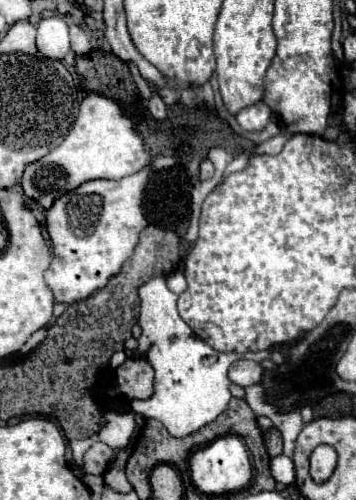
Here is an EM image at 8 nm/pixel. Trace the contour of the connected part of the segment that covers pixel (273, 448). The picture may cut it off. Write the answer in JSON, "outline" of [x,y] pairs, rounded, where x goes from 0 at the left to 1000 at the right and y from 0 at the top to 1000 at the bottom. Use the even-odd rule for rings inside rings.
{"outline":[[[761,858],[761,862],[744,866],[744,886],[750,886],[756,914],[789,910],[789,902],[795,902],[795,878],[789,878],[789,870],[784,870],[778,858]]]}

